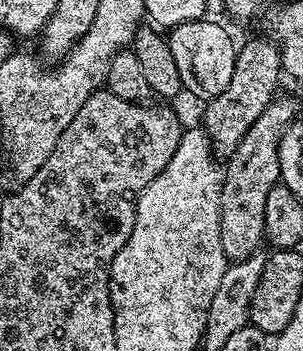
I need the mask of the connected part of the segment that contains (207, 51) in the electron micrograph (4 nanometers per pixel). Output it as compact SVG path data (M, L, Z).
M209 19L187 21L174 26L167 36L183 90L201 99L201 102L208 102L219 96L229 84L233 68L236 67L236 42L233 42L232 36L223 25Z

